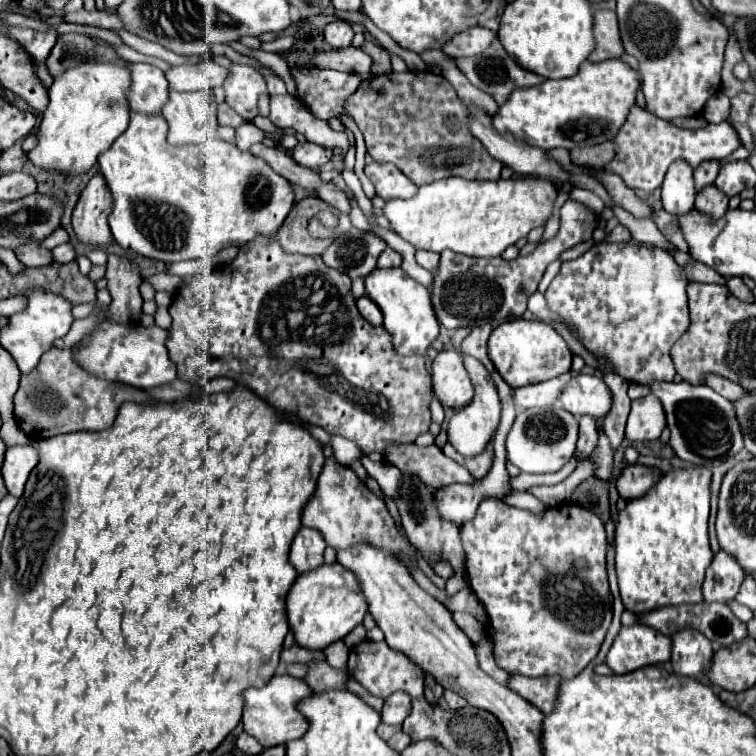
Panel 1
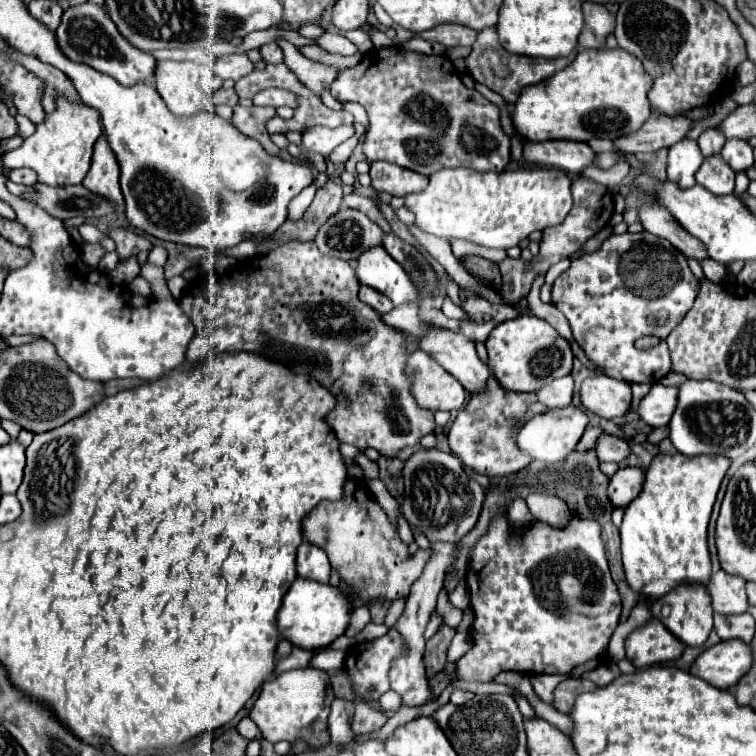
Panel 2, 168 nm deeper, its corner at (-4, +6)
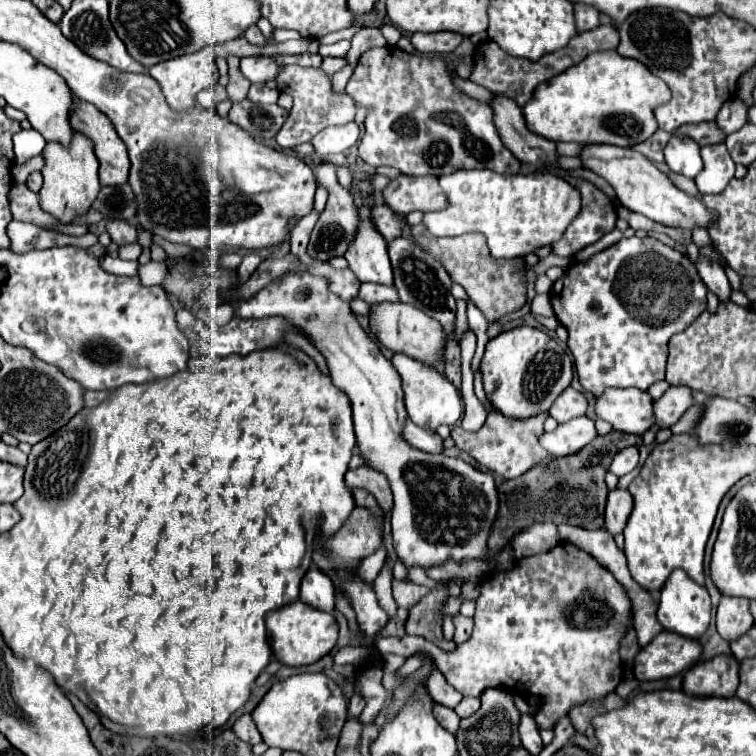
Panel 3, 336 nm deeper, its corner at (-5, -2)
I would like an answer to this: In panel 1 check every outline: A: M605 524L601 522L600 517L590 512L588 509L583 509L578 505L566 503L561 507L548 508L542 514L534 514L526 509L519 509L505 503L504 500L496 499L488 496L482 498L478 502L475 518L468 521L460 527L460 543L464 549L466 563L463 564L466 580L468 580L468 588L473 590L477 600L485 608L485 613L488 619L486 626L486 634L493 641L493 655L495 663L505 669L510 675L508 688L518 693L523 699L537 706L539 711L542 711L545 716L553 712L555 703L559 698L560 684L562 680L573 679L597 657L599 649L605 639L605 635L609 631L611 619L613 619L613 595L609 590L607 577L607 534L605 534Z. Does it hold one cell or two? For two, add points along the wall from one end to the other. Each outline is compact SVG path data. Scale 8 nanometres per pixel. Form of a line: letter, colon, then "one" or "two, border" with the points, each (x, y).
A: two, border (510, 675), (558, 675), (562, 679)

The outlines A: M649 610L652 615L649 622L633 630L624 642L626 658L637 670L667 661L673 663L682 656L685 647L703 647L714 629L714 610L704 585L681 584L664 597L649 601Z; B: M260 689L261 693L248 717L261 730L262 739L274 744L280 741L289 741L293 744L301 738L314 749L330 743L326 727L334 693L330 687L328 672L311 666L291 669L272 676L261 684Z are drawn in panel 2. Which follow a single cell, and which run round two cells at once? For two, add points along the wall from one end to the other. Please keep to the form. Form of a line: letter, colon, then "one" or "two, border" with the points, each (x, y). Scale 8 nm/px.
A: two, border (652, 618), (658, 619), (686, 646)
B: one

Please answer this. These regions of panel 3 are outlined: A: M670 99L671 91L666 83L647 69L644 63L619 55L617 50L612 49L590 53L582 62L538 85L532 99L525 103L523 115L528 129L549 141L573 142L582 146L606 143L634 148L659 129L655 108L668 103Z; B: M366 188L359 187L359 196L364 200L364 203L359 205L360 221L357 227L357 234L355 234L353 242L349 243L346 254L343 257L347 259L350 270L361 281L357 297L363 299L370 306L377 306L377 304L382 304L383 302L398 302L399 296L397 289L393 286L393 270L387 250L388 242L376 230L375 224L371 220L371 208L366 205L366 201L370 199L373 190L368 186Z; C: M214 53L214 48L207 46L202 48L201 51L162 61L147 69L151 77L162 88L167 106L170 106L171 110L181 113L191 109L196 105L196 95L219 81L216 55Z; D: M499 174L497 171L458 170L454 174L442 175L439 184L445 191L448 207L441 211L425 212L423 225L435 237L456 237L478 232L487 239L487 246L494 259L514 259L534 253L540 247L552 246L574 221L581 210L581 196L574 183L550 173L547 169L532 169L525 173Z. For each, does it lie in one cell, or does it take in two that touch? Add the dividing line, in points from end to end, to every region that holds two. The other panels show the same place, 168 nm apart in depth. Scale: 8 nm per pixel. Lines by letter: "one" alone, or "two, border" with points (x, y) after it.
A: one
B: two, border (361, 282), (372, 281), (392, 285)
C: one
D: one

